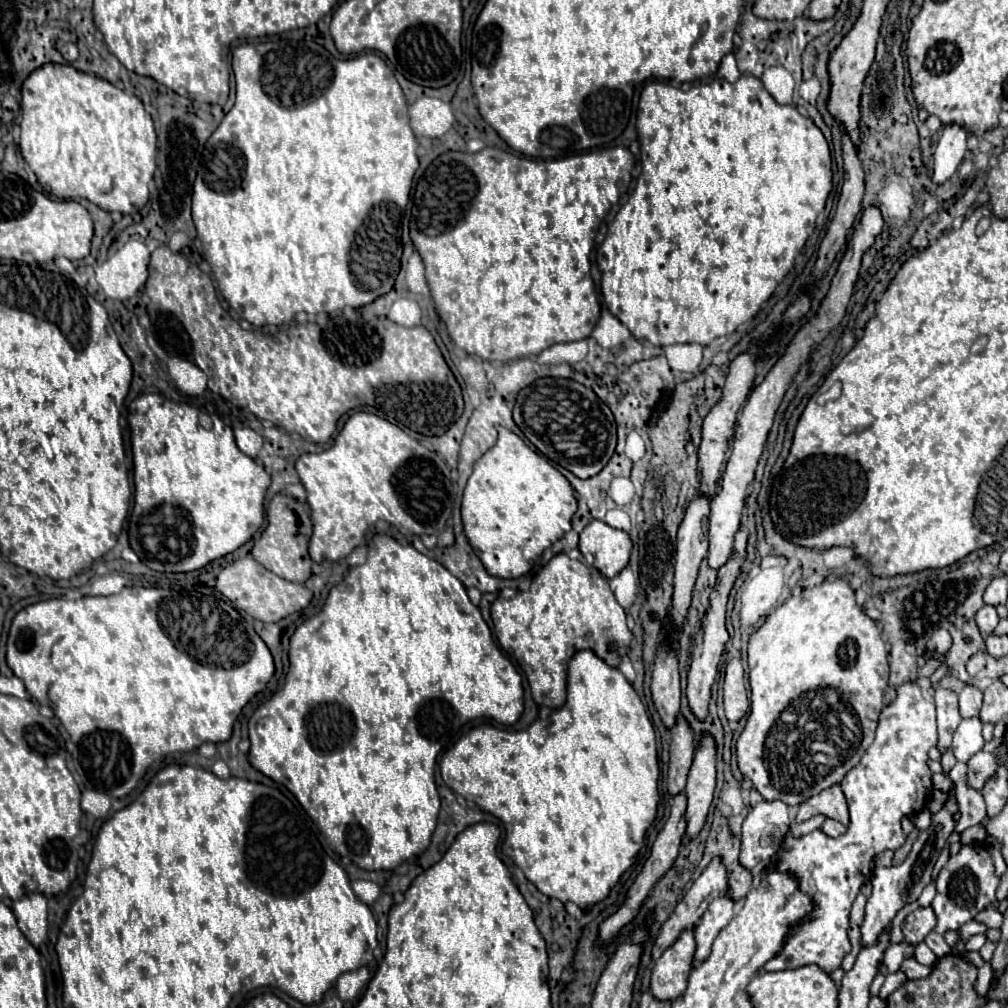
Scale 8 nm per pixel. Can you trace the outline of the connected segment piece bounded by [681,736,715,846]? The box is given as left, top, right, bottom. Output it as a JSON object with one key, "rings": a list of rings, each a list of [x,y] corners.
{"rings":[[[703,738],[701,748],[695,752],[693,766],[689,770],[685,796],[687,796],[687,810],[685,810],[685,834],[681,844],[687,846],[703,828],[711,800],[715,790],[715,742],[713,738]]]}

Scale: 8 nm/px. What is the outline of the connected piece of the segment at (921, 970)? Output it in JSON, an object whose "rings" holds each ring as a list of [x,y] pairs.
{"rings":[[[907,958],[907,960],[903,960],[899,970],[901,970],[901,972],[905,972],[905,976],[907,976],[909,980],[925,978],[925,976],[931,972],[931,968],[929,968],[929,966],[923,966],[923,964],[919,964],[915,958]]]}

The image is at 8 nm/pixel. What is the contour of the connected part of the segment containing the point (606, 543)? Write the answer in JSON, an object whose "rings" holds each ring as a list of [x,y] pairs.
{"rings":[[[591,520],[579,534],[579,550],[583,554],[585,548],[589,548],[593,556],[593,566],[603,576],[613,578],[627,566],[633,544],[627,532],[611,528],[601,520]]]}

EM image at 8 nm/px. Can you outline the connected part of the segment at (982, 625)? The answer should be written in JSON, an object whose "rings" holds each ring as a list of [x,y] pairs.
{"rings":[[[983,606],[983,608],[975,614],[975,622],[977,622],[977,628],[981,630],[981,634],[987,636],[987,634],[991,634],[993,628],[997,626],[999,616],[997,616],[997,612],[995,612],[993,606]]]}

